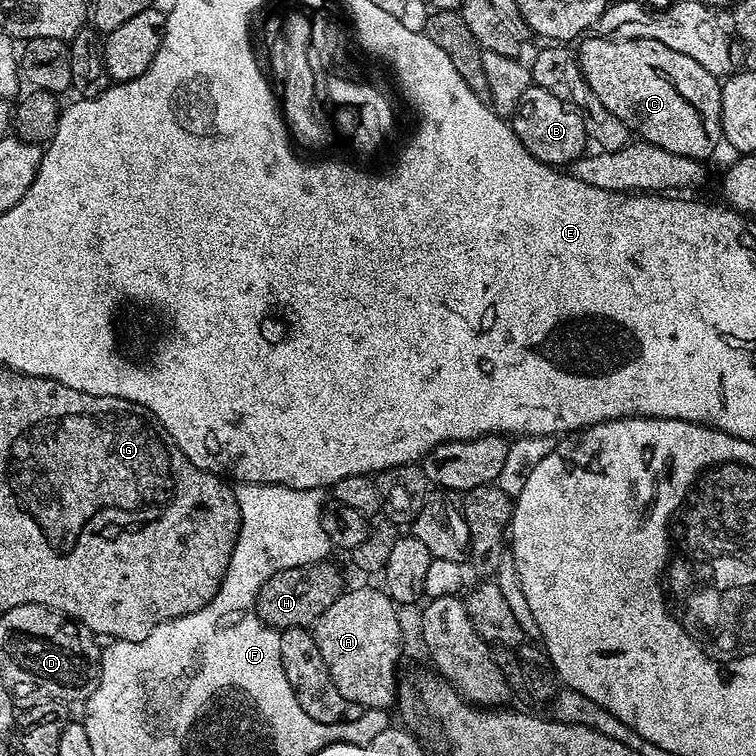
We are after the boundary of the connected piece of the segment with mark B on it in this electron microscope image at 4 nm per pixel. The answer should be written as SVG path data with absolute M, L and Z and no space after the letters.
M531 87L518 98L518 106L510 117L510 123L514 134L534 154L534 158L541 160L543 164L553 166L570 166L585 155L590 141L586 134L586 126L582 126L582 118L562 98L554 98L550 90L542 90Z

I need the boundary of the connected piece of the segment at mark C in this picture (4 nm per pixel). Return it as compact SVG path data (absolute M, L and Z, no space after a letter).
M588 34L579 44L580 69L590 90L598 94L602 106L614 118L628 127L629 133L637 132L643 143L695 160L707 161L716 147L721 147L721 81L710 70L698 66L694 58L686 58L686 54L678 54L678 50L650 38L611 40L609 36Z

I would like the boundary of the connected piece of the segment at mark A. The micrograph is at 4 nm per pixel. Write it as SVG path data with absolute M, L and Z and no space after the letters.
M376 588L345 590L319 616L311 633L338 694L360 705L361 709L388 710L398 700L396 667L400 664L400 616L396 613L396 601Z

